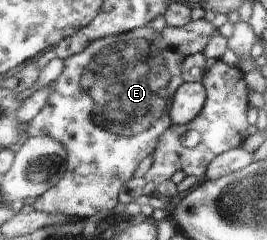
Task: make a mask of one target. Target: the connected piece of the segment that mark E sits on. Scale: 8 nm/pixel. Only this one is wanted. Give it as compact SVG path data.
M205 18L198 19L198 21L191 20L185 27L170 27L170 25L166 25L162 31L154 31L149 24L146 25L146 27L128 31L128 33L120 33L120 35L96 39L96 41L89 43L81 53L71 55L68 59L64 59L64 69L60 77L51 84L52 87L50 87L48 103L42 107L42 110L34 119L28 124L21 126L22 130L28 133L29 138L38 136L39 134L54 137L56 141L60 141L60 143L64 145L67 152L64 176L61 177L60 182L56 183L54 188L48 189L40 198L37 198L36 201L34 201L32 208L35 211L42 211L42 213L58 213L58 215L68 215L68 217L82 221L96 215L96 213L100 213L100 211L113 212L114 206L119 203L118 197L124 185L134 177L134 173L143 159L146 159L148 155L152 155L155 151L160 135L162 135L170 125L173 125L169 115L169 108L173 99L172 92L183 83L180 73L182 72L181 66L184 59L193 54L203 53L208 46L210 39L212 39L212 35L216 32L216 27Z

